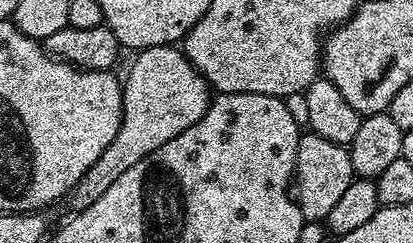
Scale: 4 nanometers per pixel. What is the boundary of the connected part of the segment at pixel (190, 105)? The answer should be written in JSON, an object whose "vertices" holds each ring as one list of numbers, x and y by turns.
{"vertices":[[169,44,152,46,141,49,135,56,138,57,122,84,120,130,70,193,68,204,74,212,82,212,92,206,92,202,97,202,104,195,104,190,108,190,108,186,124,174,124,170,148,158,152,150,160,150,164,142,172,142,176,134,184,134,188,126,196,126,210,105,212,89,181,47]]}

